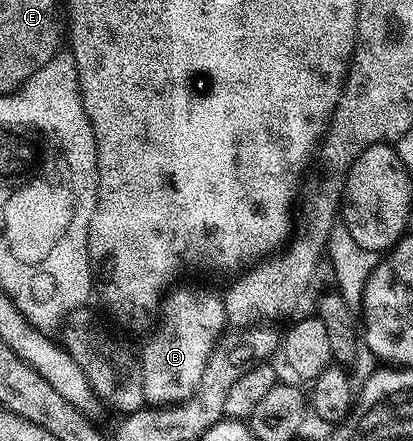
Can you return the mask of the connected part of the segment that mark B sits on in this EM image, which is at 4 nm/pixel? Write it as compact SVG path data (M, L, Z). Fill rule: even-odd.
M175 290L164 299L165 315L161 318L161 327L146 340L141 354L139 350L143 396L146 403L153 408L175 406L178 402L186 402L197 393L199 384L203 380L203 372L207 368L207 360L213 355L214 349L218 345L217 337L227 329L225 303L218 295L216 298L215 295L204 294L201 290Z

